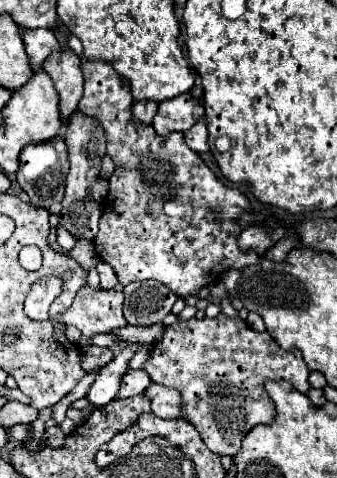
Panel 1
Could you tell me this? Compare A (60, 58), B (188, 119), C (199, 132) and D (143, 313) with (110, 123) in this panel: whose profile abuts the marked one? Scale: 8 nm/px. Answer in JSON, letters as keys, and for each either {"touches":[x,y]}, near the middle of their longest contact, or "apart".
{"A":{"touches":[82,84]},"B":{"touches":[164,135]},"C":{"touches":[188,145]},"D":{"touches":[157,281]}}

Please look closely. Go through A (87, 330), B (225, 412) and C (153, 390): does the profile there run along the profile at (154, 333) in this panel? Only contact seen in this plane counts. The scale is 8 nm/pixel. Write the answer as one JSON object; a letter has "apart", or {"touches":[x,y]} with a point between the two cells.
{"A":{"touches":[118,328]},"B":{"touches":[159,339]},"C":"apart"}

